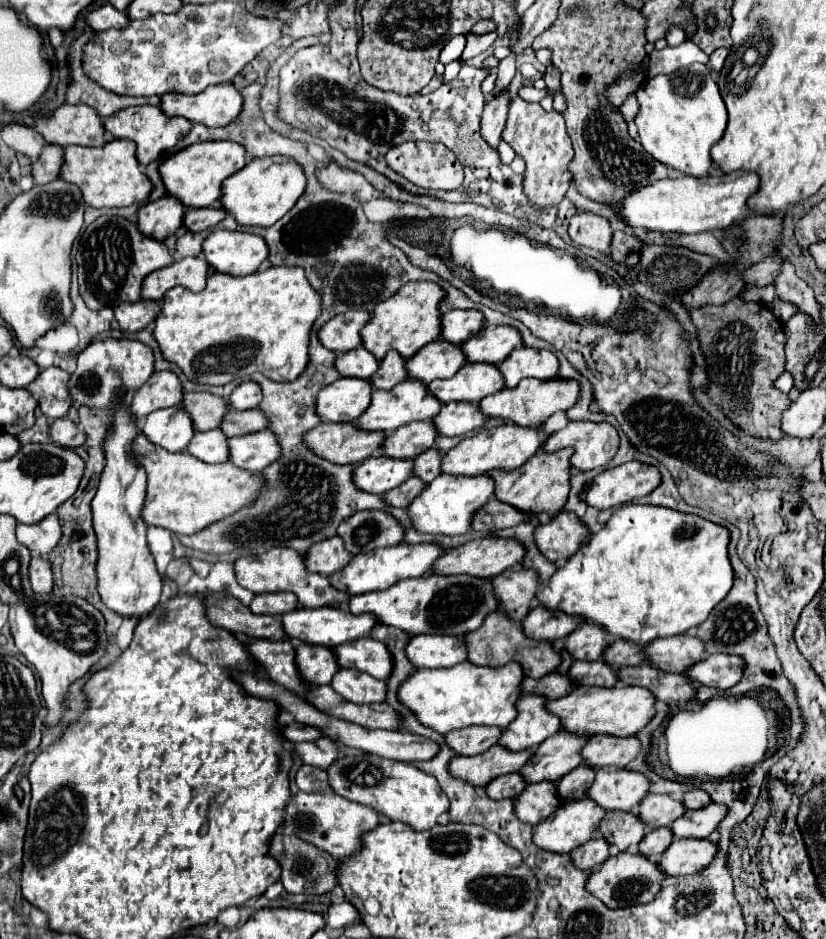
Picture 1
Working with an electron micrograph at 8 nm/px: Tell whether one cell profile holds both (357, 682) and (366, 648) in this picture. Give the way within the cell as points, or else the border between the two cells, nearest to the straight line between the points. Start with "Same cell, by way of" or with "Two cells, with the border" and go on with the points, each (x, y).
Two cells, with the border (340, 668), (358, 669), (360, 672), (368, 673), (371, 677), (375, 677), (375, 679), (380, 679), (385, 682)

